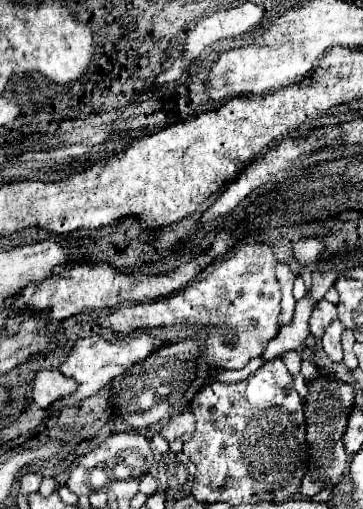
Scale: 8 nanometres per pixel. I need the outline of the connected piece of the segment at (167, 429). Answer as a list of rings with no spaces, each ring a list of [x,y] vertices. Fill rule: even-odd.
[[[186,407],[182,413],[172,417],[164,427],[162,427],[162,437],[164,439],[182,439],[186,441],[194,433],[194,415]]]

